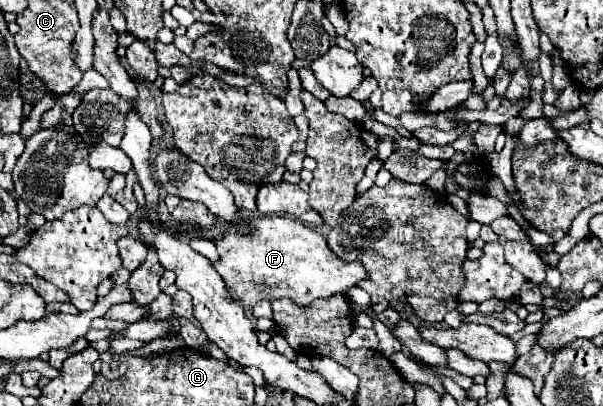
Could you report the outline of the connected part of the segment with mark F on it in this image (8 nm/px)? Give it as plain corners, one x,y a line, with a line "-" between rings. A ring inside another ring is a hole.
264,216
264,218
252,220
248,232
226,234
224,238
216,240
214,244
222,256
214,264
214,268
222,276
232,298
240,300
240,304
244,304
244,308
252,308
260,300
276,300
276,298
292,298
292,300
296,300
296,304
308,304
316,298
330,298
334,294
348,296
350,288
358,286
360,280
368,278
368,270
364,268
364,264
360,260
346,262
346,260
338,258
328,248
326,238
322,234
318,234
316,230
312,230
296,220
284,218
284,216

